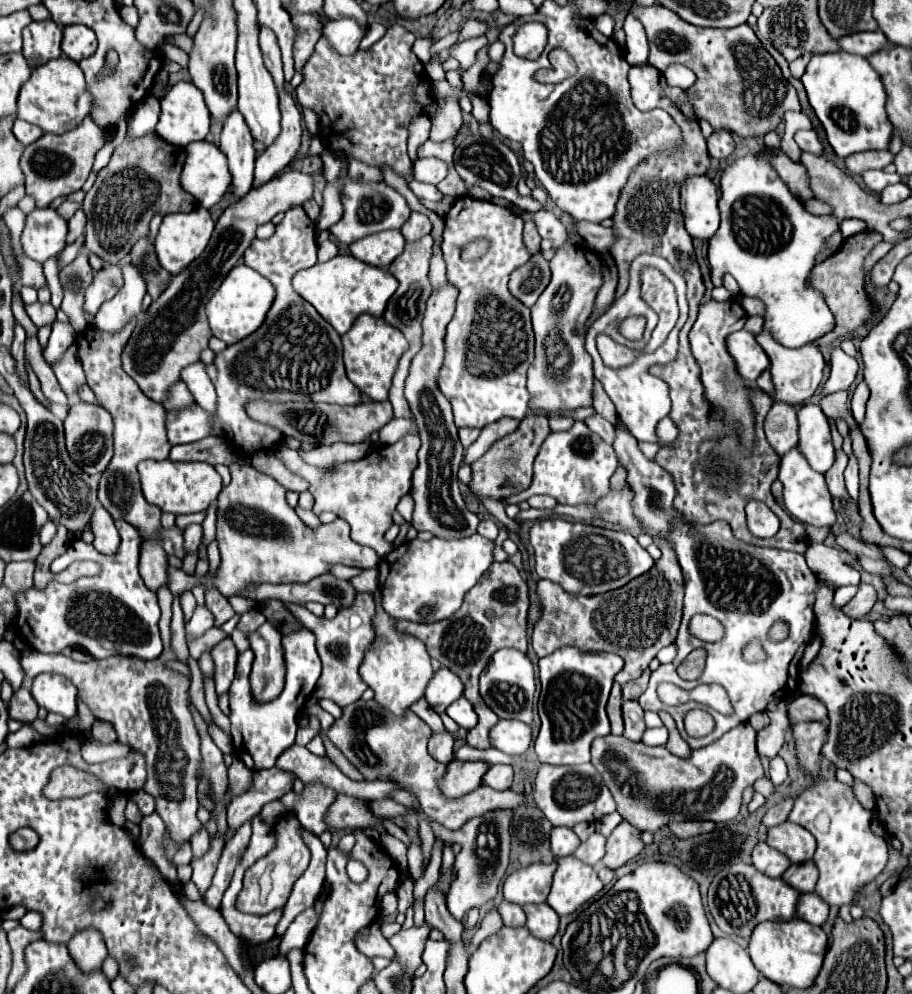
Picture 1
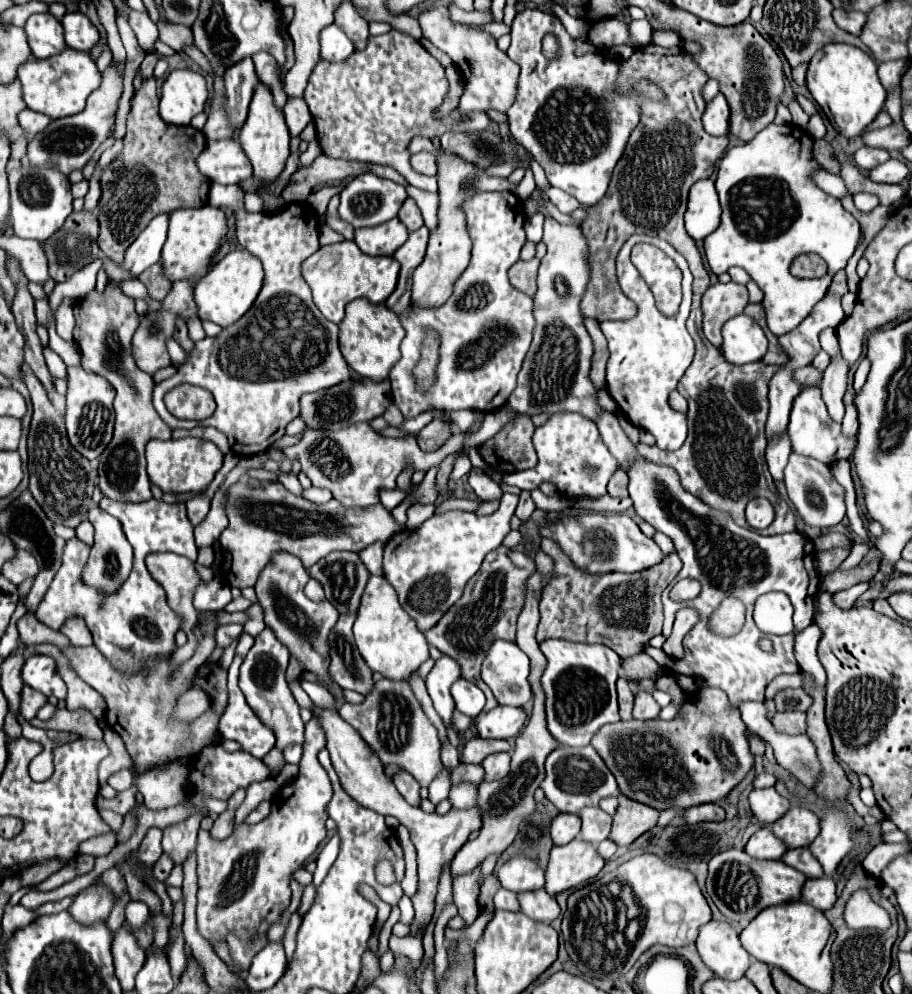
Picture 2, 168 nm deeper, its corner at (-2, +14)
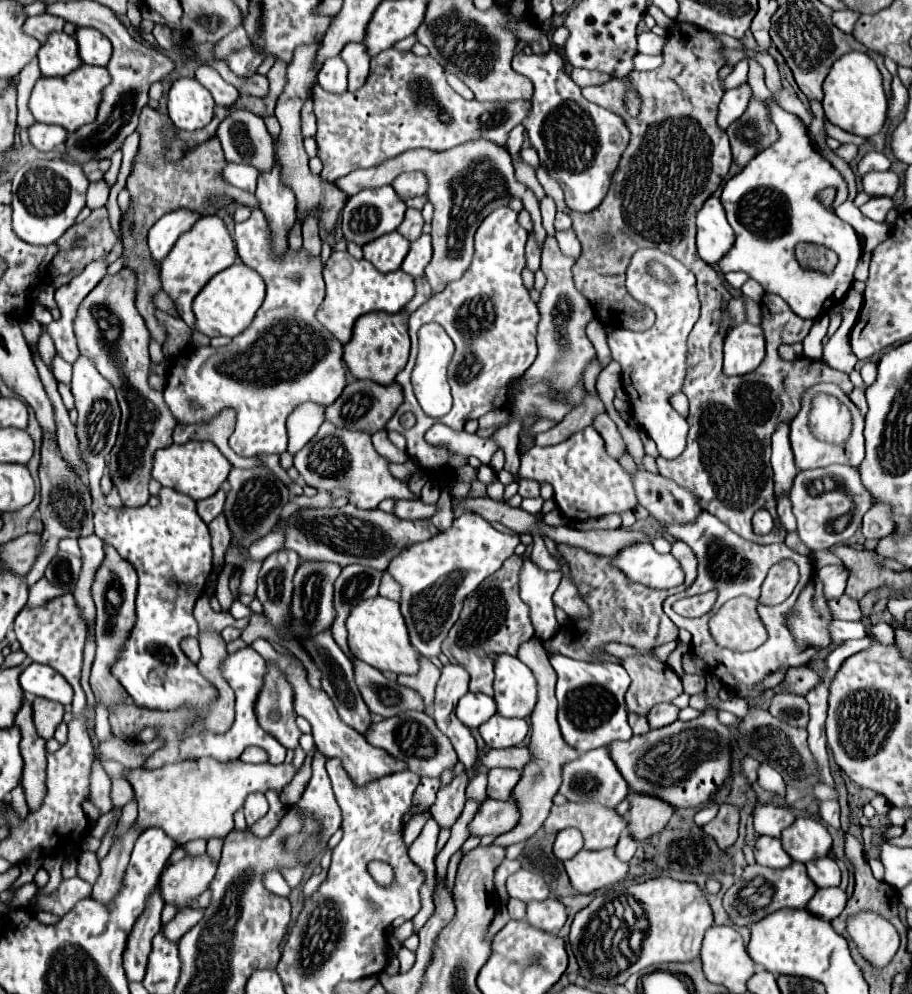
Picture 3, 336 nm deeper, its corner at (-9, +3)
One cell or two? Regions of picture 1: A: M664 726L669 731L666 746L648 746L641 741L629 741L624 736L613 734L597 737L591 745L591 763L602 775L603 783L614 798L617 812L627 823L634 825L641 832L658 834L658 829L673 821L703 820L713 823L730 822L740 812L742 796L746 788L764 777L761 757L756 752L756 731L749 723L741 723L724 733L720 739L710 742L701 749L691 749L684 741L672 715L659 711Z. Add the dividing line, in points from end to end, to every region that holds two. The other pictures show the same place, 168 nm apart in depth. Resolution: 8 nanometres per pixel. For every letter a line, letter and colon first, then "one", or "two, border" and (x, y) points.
A: two, border (665, 748), (683, 757), (691, 749)

